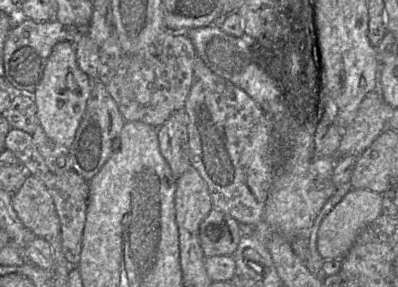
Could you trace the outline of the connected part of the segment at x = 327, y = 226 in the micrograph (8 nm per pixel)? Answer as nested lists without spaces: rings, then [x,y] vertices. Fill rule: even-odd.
[[[351,189],[322,220],[317,238],[317,249],[323,259],[343,259],[352,248],[360,232],[382,215],[380,193],[367,189]]]

